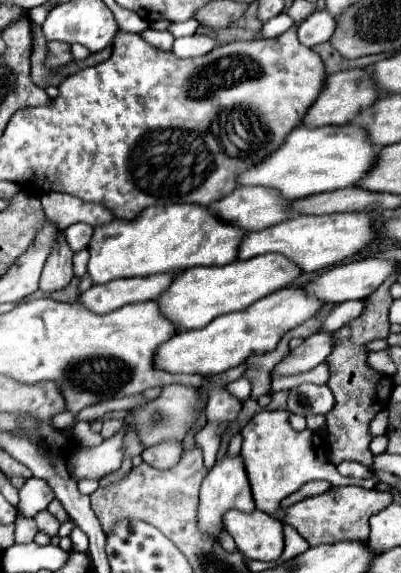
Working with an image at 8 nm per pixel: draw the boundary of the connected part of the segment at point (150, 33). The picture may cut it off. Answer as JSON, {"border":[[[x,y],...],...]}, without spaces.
{"border":[[[146,28],[144,32],[140,32],[140,36],[148,44],[152,44],[152,46],[156,46],[160,50],[170,50],[172,42],[174,42],[174,36],[170,32],[158,32],[158,30],[152,30],[152,28]]]}

